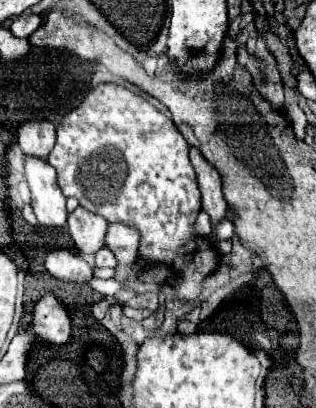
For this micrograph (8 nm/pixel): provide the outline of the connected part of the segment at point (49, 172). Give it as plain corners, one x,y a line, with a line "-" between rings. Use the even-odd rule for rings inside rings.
25,157
25,171
37,221
43,227
63,227
67,223
67,199
57,185
55,169
41,159

